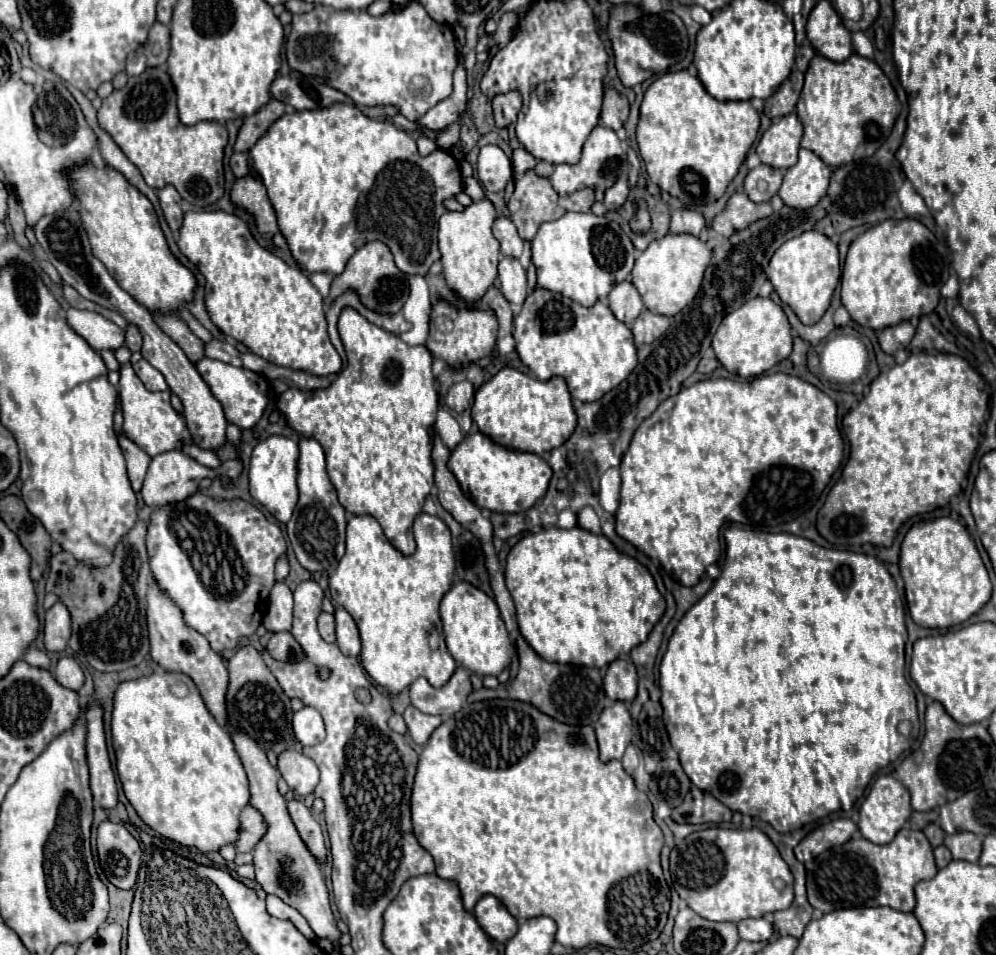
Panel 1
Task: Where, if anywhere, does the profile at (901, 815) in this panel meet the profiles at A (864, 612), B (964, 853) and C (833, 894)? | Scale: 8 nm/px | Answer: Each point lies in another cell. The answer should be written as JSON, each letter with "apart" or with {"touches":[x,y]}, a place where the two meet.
{"A":{"touches":[867,789]},"B":"apart","C":{"touches":[881,844]}}

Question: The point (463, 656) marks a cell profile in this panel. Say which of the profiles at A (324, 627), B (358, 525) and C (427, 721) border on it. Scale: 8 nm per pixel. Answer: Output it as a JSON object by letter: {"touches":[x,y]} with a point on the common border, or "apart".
{"A":"apart","B":{"touches":[439,607]},"C":"apart"}

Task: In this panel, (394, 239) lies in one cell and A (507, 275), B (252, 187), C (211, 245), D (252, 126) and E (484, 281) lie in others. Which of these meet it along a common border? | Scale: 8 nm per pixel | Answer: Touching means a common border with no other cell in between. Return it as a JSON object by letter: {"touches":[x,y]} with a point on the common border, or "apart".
{"A":"apart","B":{"touches":[268,197]},"C":{"touches":[302,269]},"D":{"touches":[267,130]},"E":{"touches":[436,236]}}

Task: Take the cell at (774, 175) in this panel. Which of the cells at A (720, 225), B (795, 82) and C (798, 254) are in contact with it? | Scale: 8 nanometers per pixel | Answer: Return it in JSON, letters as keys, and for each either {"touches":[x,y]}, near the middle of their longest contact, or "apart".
{"A":{"touches":[751,199]},"B":"apart","C":"apart"}

